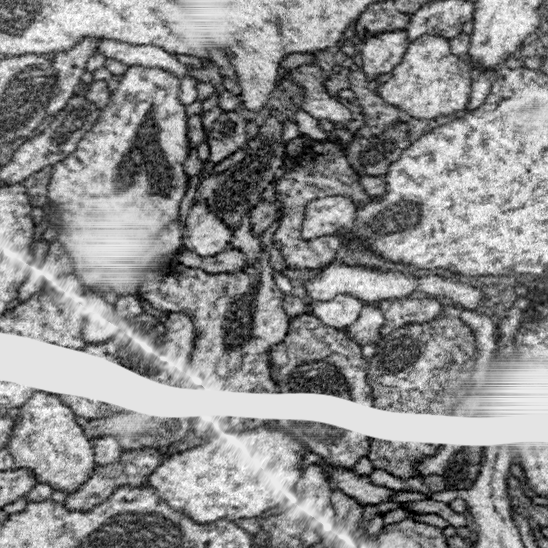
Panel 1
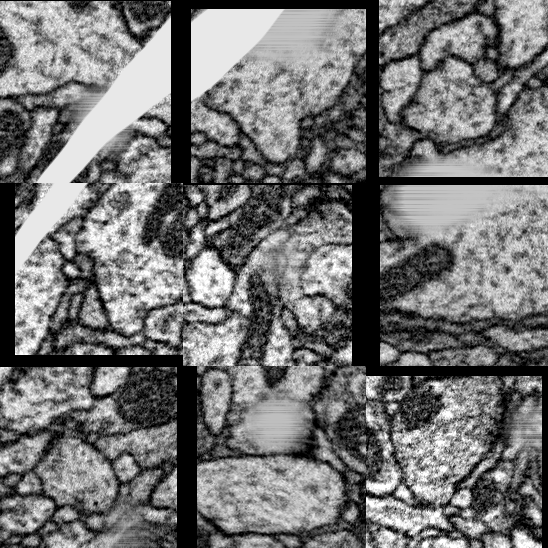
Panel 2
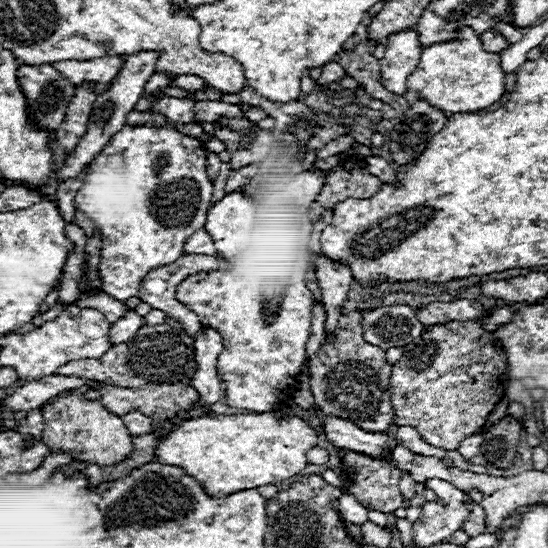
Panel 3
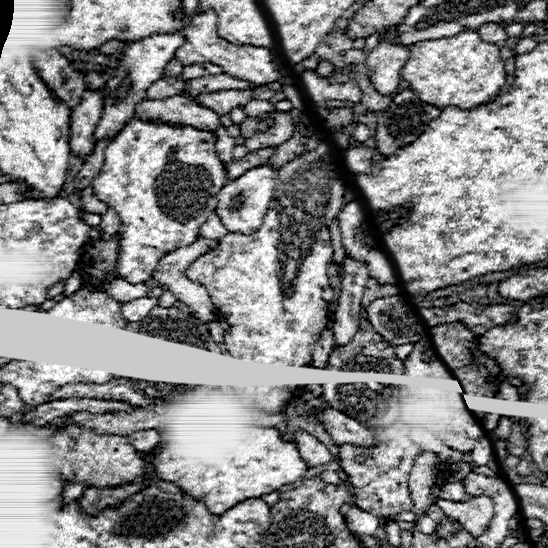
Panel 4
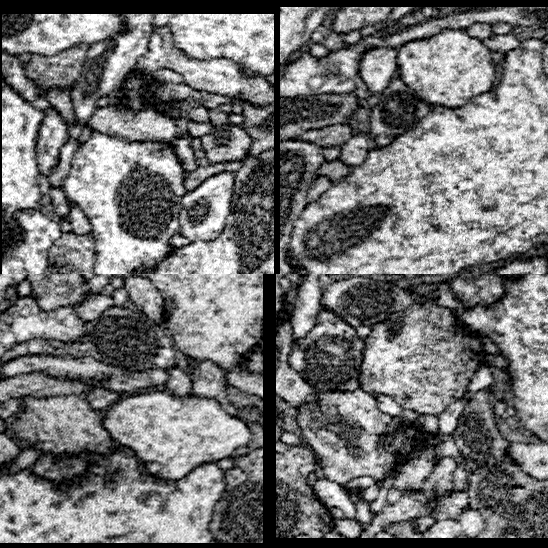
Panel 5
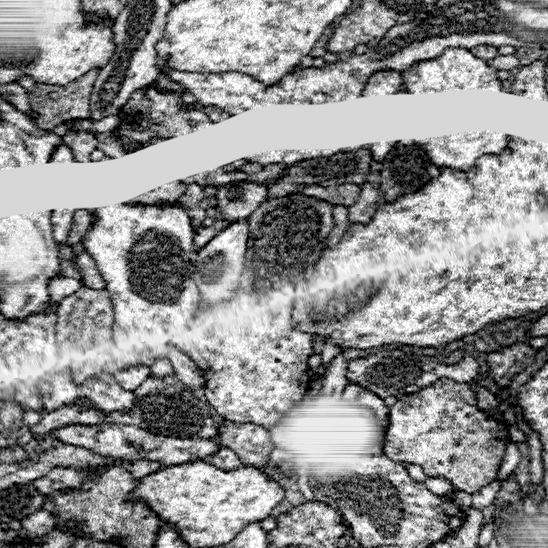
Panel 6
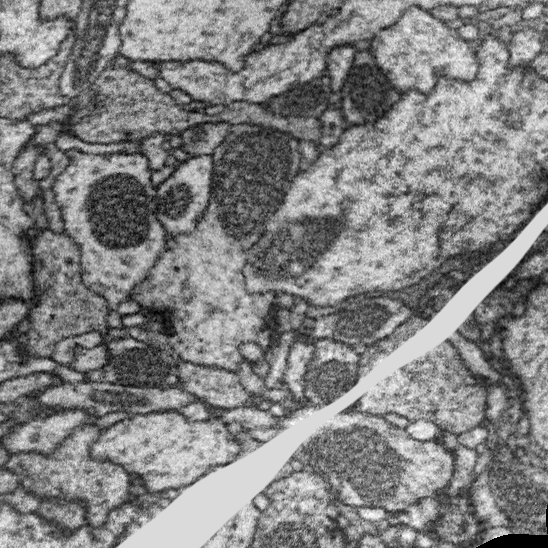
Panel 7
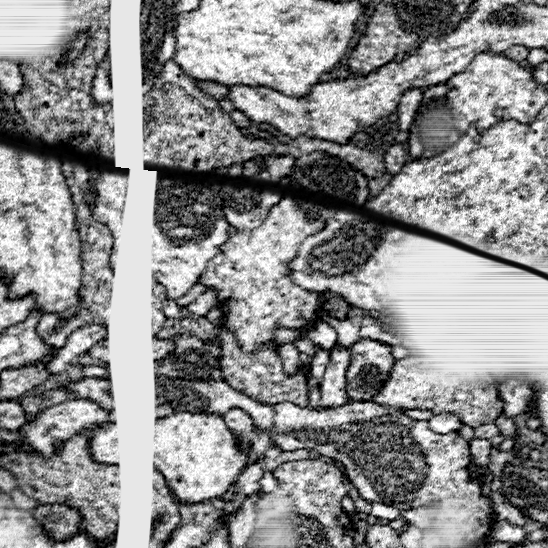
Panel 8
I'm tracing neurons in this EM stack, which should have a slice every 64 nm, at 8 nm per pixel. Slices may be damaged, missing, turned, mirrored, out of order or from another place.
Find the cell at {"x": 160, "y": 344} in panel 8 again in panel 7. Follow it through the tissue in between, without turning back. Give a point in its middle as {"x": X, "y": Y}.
{"x": 88, "y": 361}

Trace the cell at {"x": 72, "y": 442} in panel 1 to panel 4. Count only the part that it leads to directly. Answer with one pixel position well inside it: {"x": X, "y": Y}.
{"x": 78, "y": 456}

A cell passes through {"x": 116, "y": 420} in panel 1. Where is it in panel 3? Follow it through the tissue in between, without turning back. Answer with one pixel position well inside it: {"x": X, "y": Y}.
{"x": 160, "y": 401}

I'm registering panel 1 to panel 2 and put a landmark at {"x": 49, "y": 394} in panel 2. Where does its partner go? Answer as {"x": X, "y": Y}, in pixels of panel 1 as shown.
{"x": 42, "y": 333}

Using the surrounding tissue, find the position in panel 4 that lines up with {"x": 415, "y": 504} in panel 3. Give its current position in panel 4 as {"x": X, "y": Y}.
{"x": 425, "y": 508}

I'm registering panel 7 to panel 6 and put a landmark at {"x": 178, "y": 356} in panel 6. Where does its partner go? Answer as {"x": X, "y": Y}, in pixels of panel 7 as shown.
{"x": 141, "y": 308}

